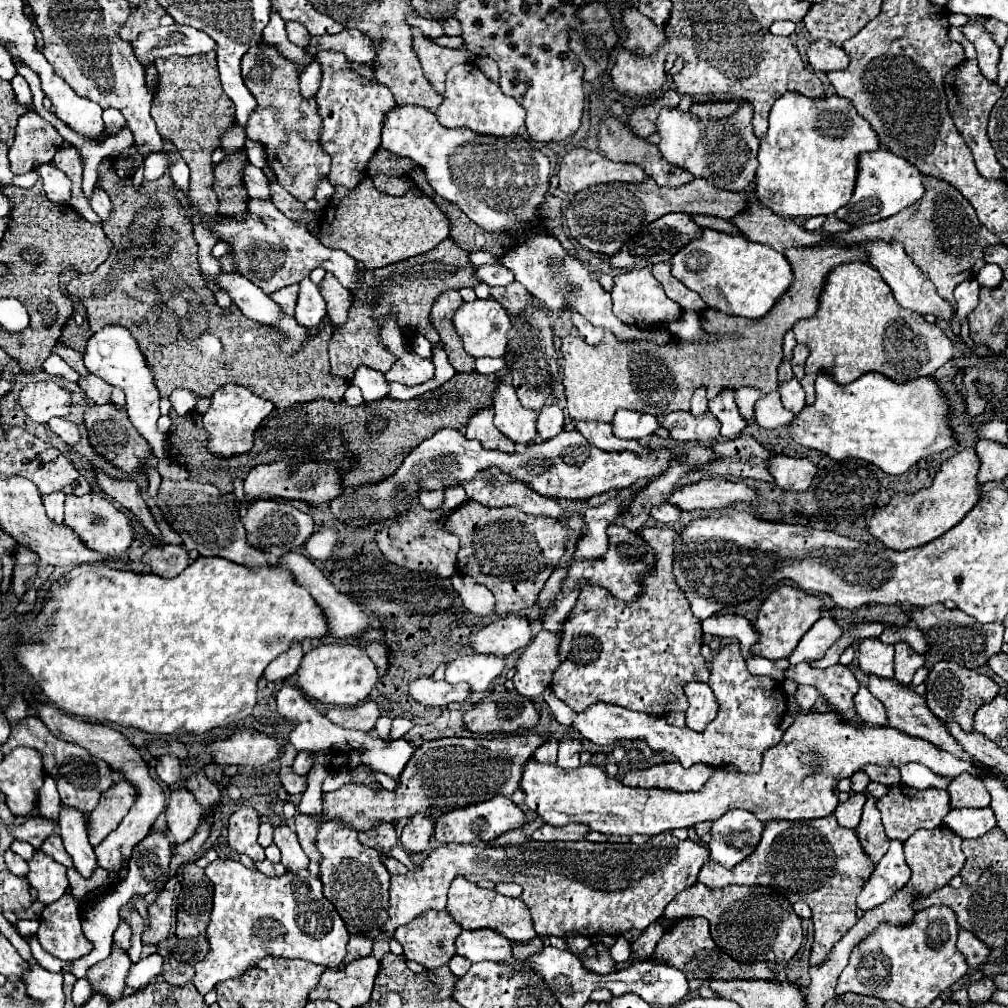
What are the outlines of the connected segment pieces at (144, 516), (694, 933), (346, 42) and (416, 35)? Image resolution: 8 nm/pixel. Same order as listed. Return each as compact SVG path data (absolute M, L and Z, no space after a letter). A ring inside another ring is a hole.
M95 471L97 475L97 485L109 495L113 497L115 501L119 501L123 507L127 507L129 511L135 513L135 517L149 529L149 533L153 533L159 543L163 543L161 539L161 533L155 525L155 519L153 515L149 513L147 505L145 505L145 499L141 497L141 487L137 481L121 481L121 479L115 479L115 477L109 477L107 473L103 471Z
M683 917L679 919L657 943L651 961L661 961L677 967L685 973L689 981L689 991L697 991L703 983L711 983L713 979L773 979L773 971L767 967L767 963L755 963L755 965L739 965L725 953L717 949L717 945L711 939L709 933L709 921L705 917Z
M343 29L337 35L311 37L311 43L305 47L305 51L309 55L315 55L323 49L341 51L347 57L359 57L359 63L371 63L375 57L373 41L369 41L369 37L357 33L357 29Z
M419 29L413 31L413 47L419 55L425 77L429 77L439 91L445 91L445 75L453 65L473 59L473 53L469 51L439 47L437 43L425 39L425 35Z

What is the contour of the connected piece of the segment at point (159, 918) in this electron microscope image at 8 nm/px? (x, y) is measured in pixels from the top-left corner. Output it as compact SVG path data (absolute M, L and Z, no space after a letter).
M169 891L161 893L147 909L149 909L149 931L143 935L145 945L157 945L169 935L171 917L173 917L173 895Z

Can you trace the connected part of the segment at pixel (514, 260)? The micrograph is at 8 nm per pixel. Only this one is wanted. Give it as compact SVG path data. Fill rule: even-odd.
M405 105L405 107L395 107L393 111L389 111L389 115L383 123L381 147L391 153L397 153L401 157L411 157L415 163L425 167L427 181L431 183L435 193L441 195L443 199L455 203L457 207L461 207L461 211L467 213L467 217L473 219L473 223L477 223L479 227L483 227L487 233L511 235L517 245L511 245L505 251L501 263L507 265L515 273L515 279L521 285L525 285L525 289L535 299L539 299L545 309L549 309L553 313L561 313L565 309L577 311L589 323L611 331L619 341L631 339L629 327L623 325L613 315L611 293L601 287L601 283L597 281L597 273L591 271L587 267L587 263L583 263L581 259L569 255L563 249L563 245L553 235L549 235L549 231L541 225L539 207L543 205L545 195L551 189L551 185L549 185L549 169L551 167L549 167L549 157L545 153L541 153L541 149L533 147L531 139L523 139L519 135L497 137L496 139L493 136L476 136L476 133L467 128L441 127L441 123L437 121L437 115L433 111L419 107L419 105Z

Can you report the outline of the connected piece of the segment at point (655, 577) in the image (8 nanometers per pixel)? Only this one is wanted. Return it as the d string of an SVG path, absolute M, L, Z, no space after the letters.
M647 525L641 529L641 535L649 541L655 551L655 571L643 579L643 591L637 601L623 603L615 599L607 589L583 585L579 599L573 607L571 619L563 627L561 641L561 667L553 675L551 689L553 693L567 703L573 711L583 711L595 701L607 701L621 705L625 709L649 713L649 715L665 715L669 711L685 711L689 707L687 695L683 687L689 681L707 681L709 669L705 659L701 657L701 621L693 615L685 591L677 585L673 577L673 557L675 543L679 541L679 533L665 525Z

